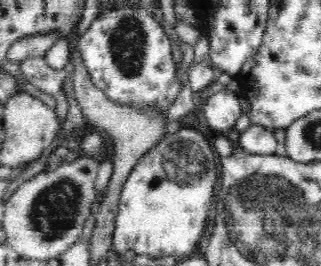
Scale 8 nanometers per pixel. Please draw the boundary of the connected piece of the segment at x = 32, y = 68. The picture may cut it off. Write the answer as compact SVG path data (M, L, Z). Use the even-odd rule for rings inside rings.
M42 56L28 57L27 59L20 61L19 64L24 78L26 78L26 80L28 80L31 85L55 98L56 107L54 111L56 112L56 115L58 115L58 119L60 120L60 130L58 130L56 134L59 135L61 131L61 125L63 124L68 112L68 102L62 91L62 83L64 81L64 78L69 75L71 76L72 73L67 73L65 67L61 70L52 68L50 65L48 65L47 60Z

